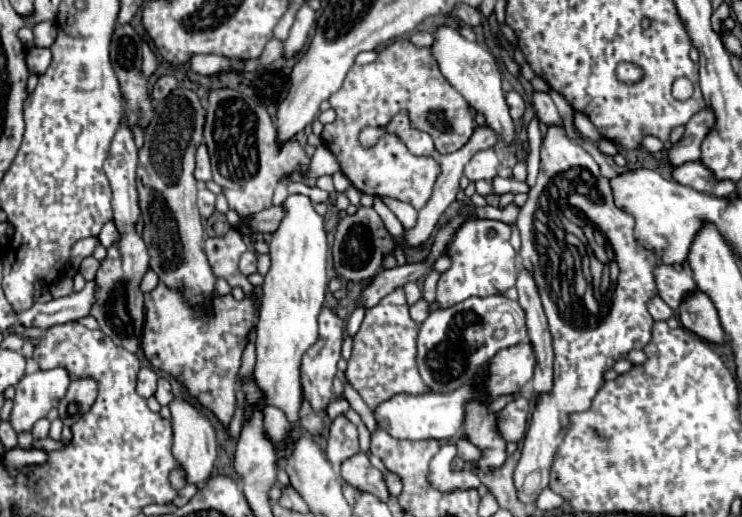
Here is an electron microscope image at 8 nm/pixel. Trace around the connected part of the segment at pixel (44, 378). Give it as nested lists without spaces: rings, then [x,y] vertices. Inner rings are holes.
[[[63,368],[53,370],[37,370],[33,374],[25,374],[15,386],[17,394],[11,410],[11,426],[17,434],[31,432],[35,422],[47,416],[47,412],[59,404],[69,388],[69,376]]]

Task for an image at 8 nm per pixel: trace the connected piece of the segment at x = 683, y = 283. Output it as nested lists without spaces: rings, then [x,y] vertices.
[[[657,264],[653,270],[653,276],[655,276],[659,298],[673,310],[679,308],[685,294],[689,294],[697,288],[689,266],[685,266],[681,272],[677,272],[673,266]]]

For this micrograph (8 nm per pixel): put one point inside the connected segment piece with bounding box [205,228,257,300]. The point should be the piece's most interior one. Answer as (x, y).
(224, 252)

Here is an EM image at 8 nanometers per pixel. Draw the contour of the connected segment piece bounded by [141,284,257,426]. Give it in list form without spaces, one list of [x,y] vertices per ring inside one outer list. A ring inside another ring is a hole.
[[[159,284],[153,292],[145,294],[141,348],[153,368],[181,380],[187,390],[227,426],[235,412],[235,388],[241,352],[245,348],[247,334],[257,324],[257,312],[253,300],[243,298],[237,302],[233,296],[217,296],[211,312],[213,314],[193,312],[179,292]]]

